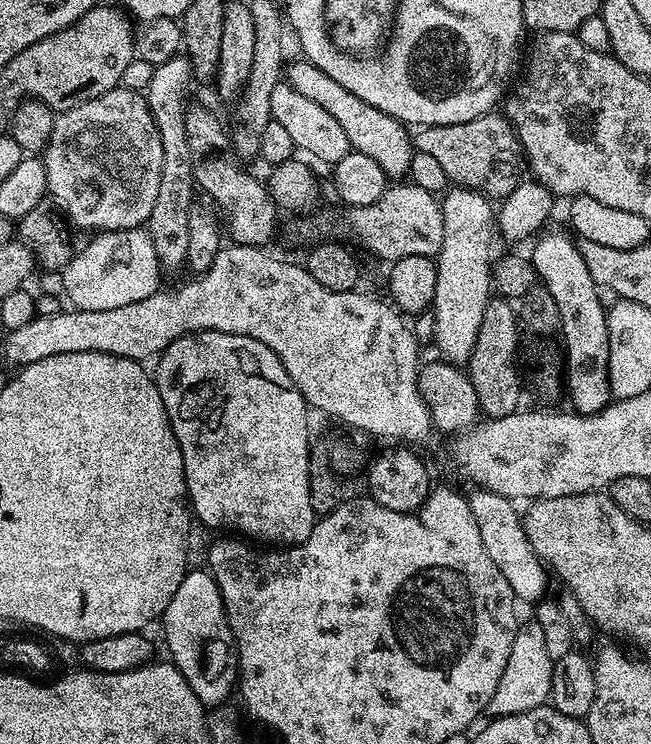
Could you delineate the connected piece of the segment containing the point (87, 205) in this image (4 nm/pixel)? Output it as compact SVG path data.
M124 87L111 88L109 92L102 94L98 98L90 98L90 102L82 102L70 110L59 113L55 117L53 133L50 134L48 145L42 152L42 159L46 166L48 196L54 201L57 209L62 210L67 219L69 216L80 228L93 228L91 231L96 234L130 230L131 228L147 225L150 218L150 210L154 210L154 202L158 198L158 182L162 182L162 138L158 138L158 126L154 126L154 118L150 114L148 97L143 91L135 92L132 88Z

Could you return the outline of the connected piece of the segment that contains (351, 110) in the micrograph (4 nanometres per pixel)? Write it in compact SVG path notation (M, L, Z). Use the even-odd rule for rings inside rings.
M299 58L291 61L286 68L286 82L294 90L298 90L298 94L306 94L310 102L318 102L322 110L327 110L337 120L338 126L346 130L346 138L352 143L353 149L374 158L374 162L382 166L382 170L389 178L408 176L408 167L414 151L413 137L400 121L395 120L390 114L382 114L378 106L362 102L358 94L350 94L346 86L334 82L330 74L322 74L322 70L318 70L318 66L314 66L309 60Z

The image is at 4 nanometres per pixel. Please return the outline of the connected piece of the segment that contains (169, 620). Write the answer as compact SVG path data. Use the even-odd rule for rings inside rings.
M189 570L182 578L170 606L166 606L162 617L164 624L164 644L168 647L171 663L190 682L190 690L206 706L225 703L231 692L238 688L238 657L232 631L228 625L228 615L224 613L222 594L216 580L207 570Z

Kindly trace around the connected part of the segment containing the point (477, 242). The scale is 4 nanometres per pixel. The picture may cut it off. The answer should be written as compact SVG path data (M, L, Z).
M452 186L443 193L444 237L440 252L435 256L438 282L434 286L434 298L430 311L434 314L434 345L439 359L457 366L467 365L478 338L478 326L482 326L482 314L486 314L488 301L493 299L492 287L492 232L494 236L494 204L484 192L475 188Z

